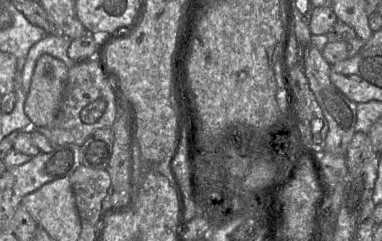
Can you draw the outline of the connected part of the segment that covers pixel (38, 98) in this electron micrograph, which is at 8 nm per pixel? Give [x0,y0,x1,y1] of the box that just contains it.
[24,54,68,127]

